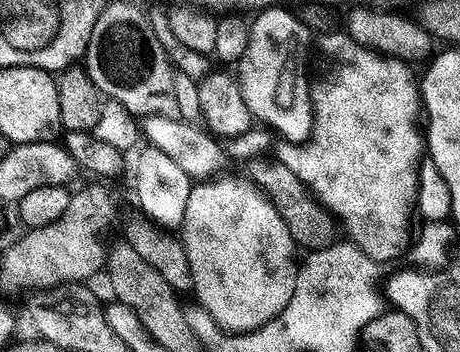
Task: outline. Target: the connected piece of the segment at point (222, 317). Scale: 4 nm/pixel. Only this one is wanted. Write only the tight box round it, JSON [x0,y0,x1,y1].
[181,177,299,334]

